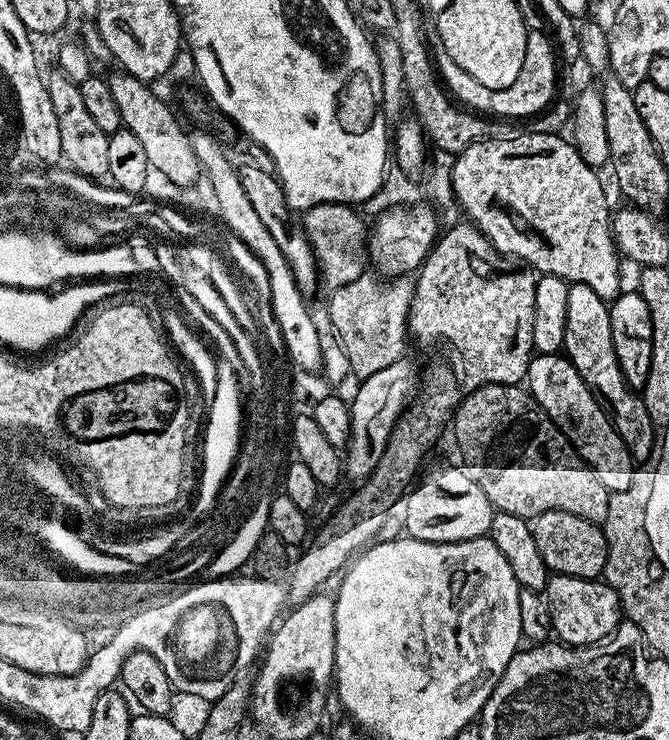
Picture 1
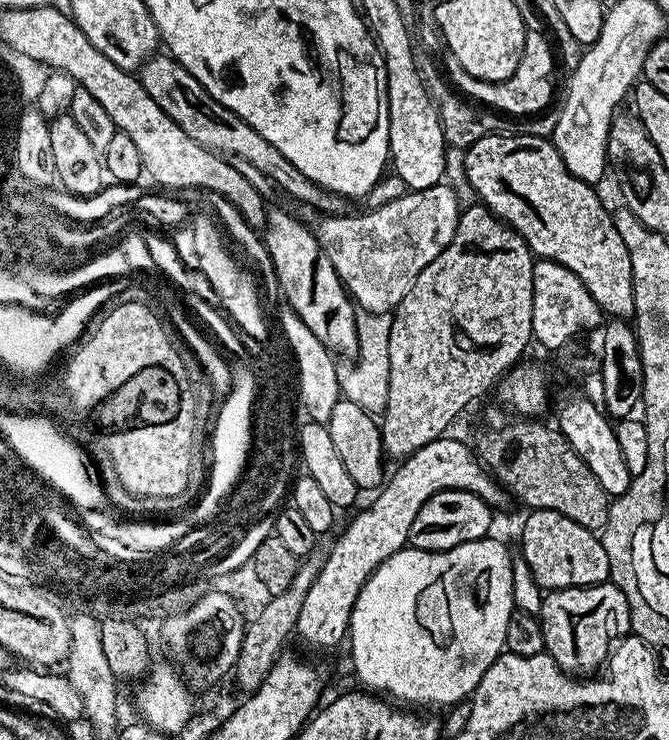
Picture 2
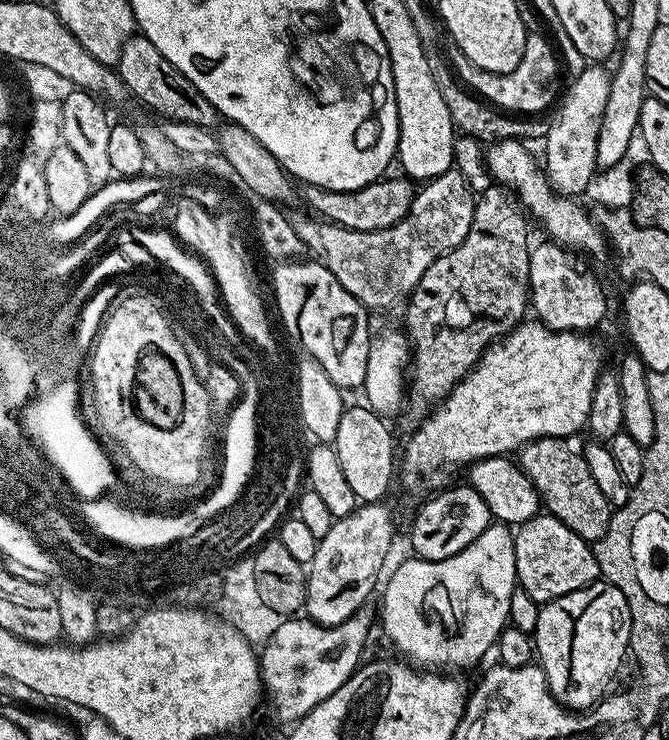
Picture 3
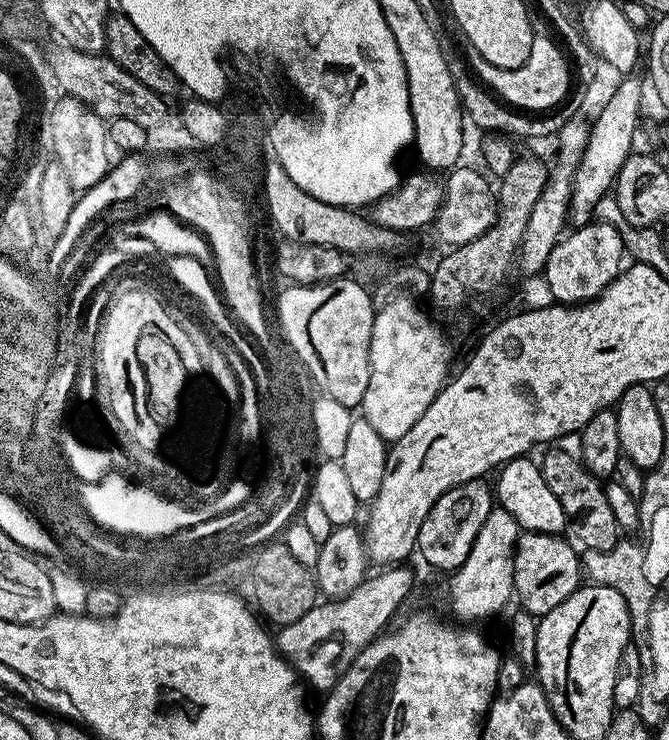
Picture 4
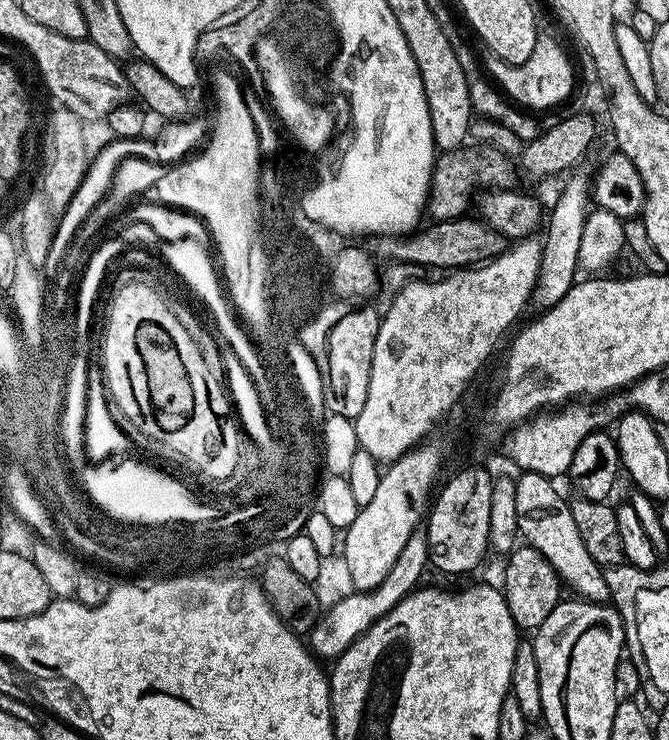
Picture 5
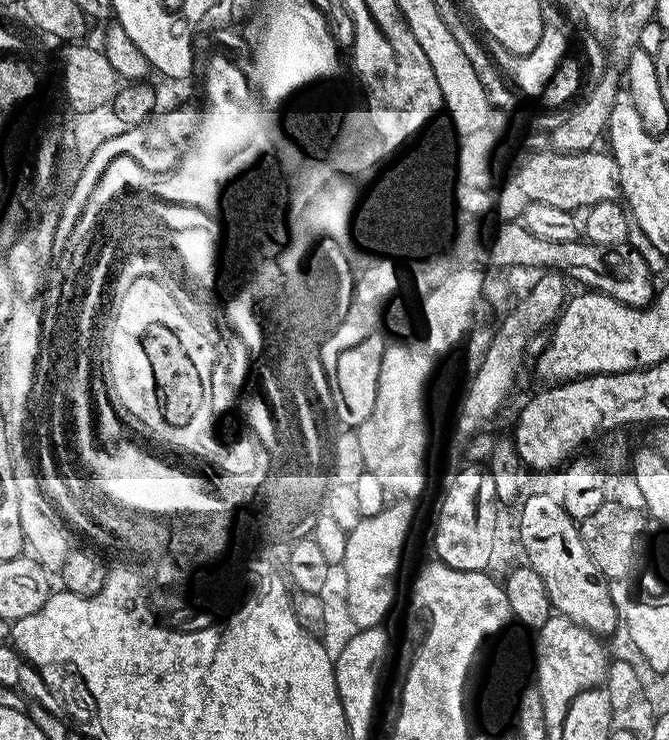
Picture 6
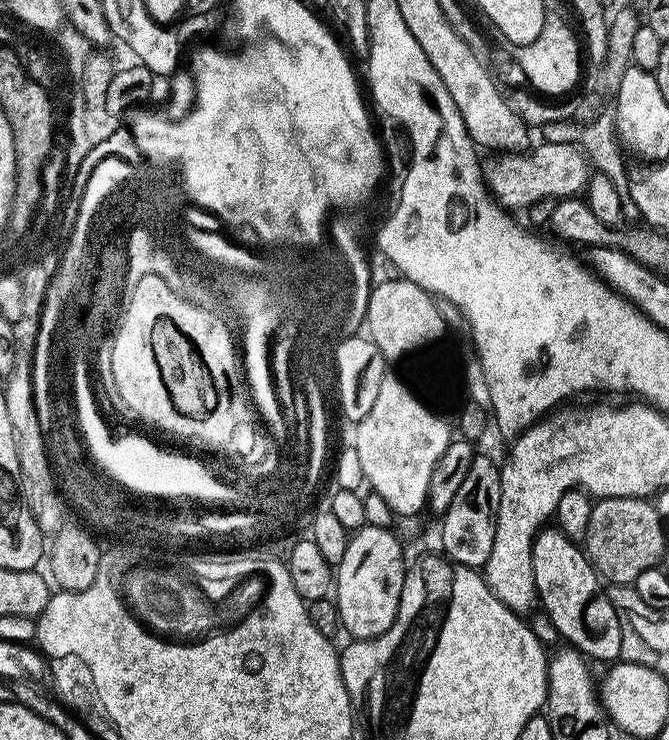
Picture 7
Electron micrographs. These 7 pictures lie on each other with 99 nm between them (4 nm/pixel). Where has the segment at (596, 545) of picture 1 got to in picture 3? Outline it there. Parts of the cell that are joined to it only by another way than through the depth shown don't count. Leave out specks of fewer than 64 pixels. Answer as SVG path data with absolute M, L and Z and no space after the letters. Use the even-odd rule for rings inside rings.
M549 512L521 521L513 533L515 572L521 591L539 604L584 588L601 577L593 545Z

